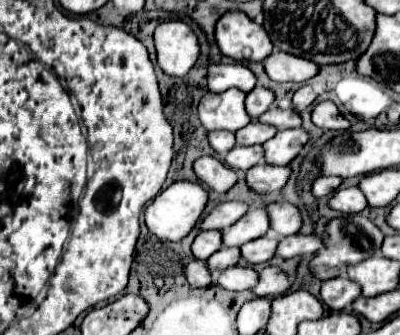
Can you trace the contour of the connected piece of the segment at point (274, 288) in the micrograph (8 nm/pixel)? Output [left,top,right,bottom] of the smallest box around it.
[251,266,291,296]

